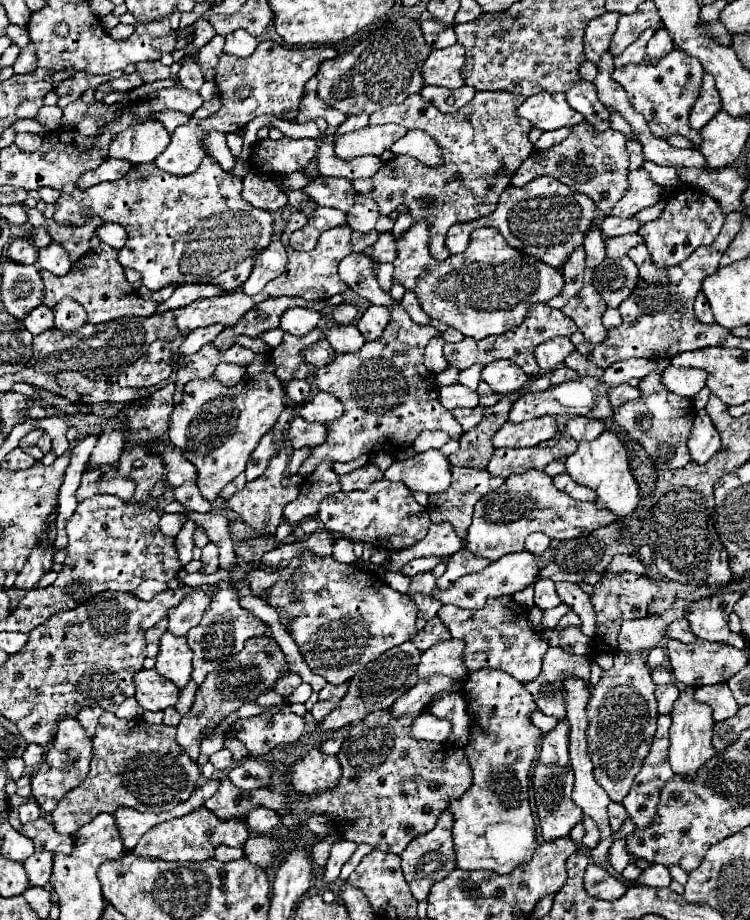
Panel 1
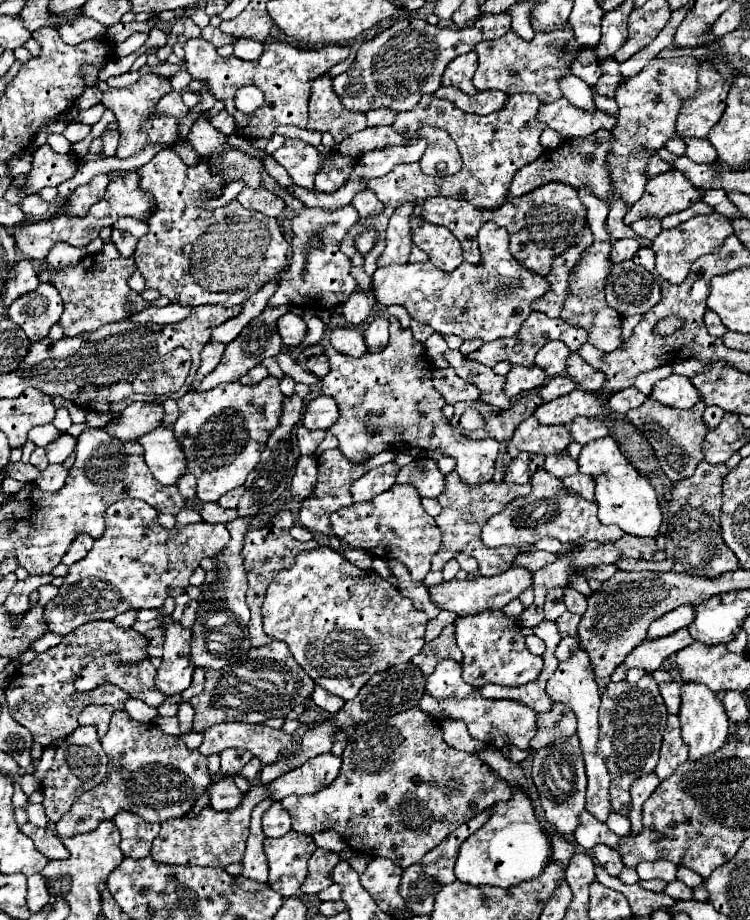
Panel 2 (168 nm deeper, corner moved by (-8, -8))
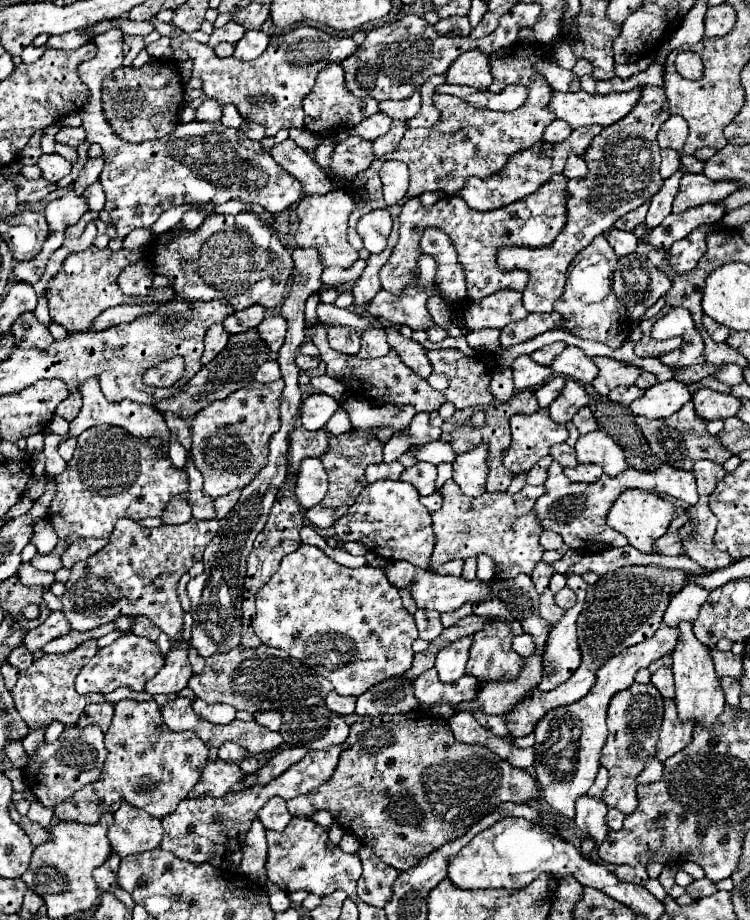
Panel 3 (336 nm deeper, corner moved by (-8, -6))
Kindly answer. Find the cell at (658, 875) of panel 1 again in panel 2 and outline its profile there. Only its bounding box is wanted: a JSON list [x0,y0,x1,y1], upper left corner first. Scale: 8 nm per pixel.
[664,880,692,900]

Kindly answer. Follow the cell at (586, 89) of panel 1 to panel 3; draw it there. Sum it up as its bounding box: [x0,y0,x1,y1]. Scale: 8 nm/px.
[534,58,574,92]

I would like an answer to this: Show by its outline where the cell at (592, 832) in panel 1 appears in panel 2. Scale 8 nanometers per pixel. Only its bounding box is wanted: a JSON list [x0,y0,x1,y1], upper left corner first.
[590,844,624,876]

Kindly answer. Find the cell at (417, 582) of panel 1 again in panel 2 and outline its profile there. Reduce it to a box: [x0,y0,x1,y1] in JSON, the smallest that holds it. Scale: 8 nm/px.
[424,472,530,588]

